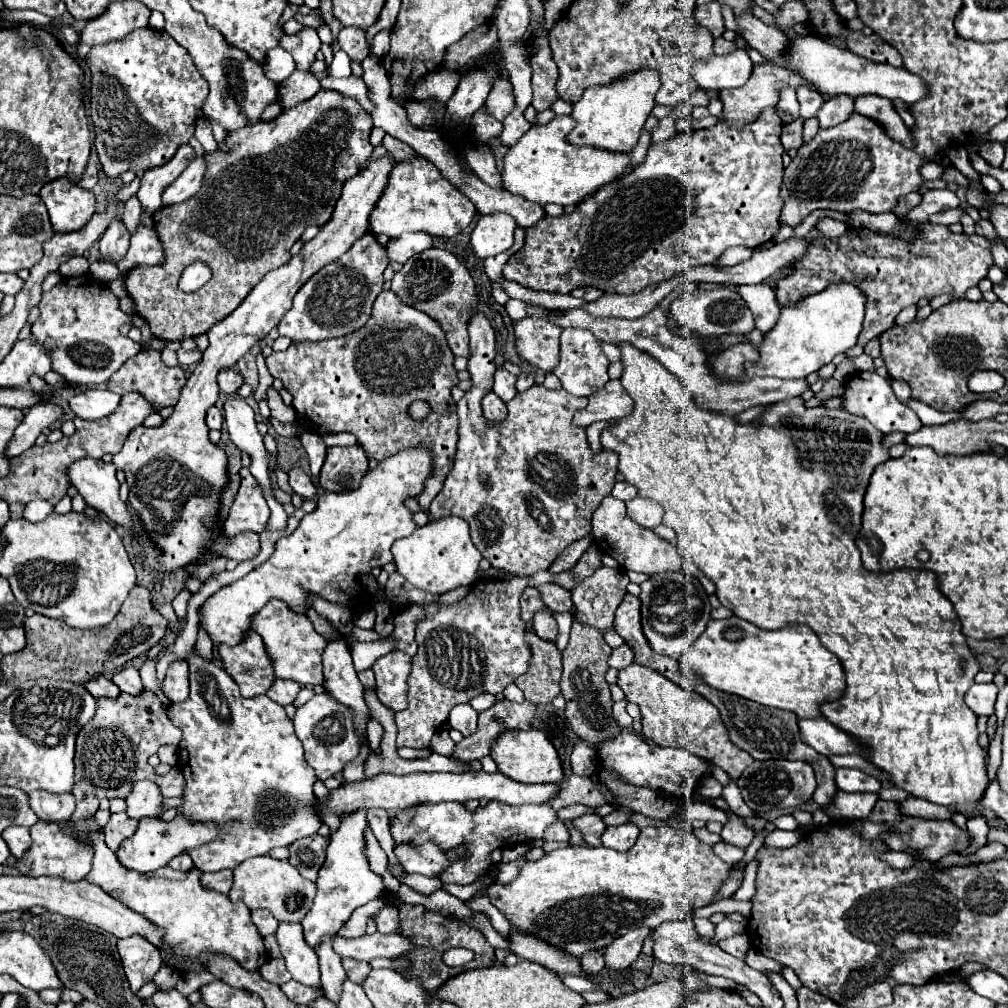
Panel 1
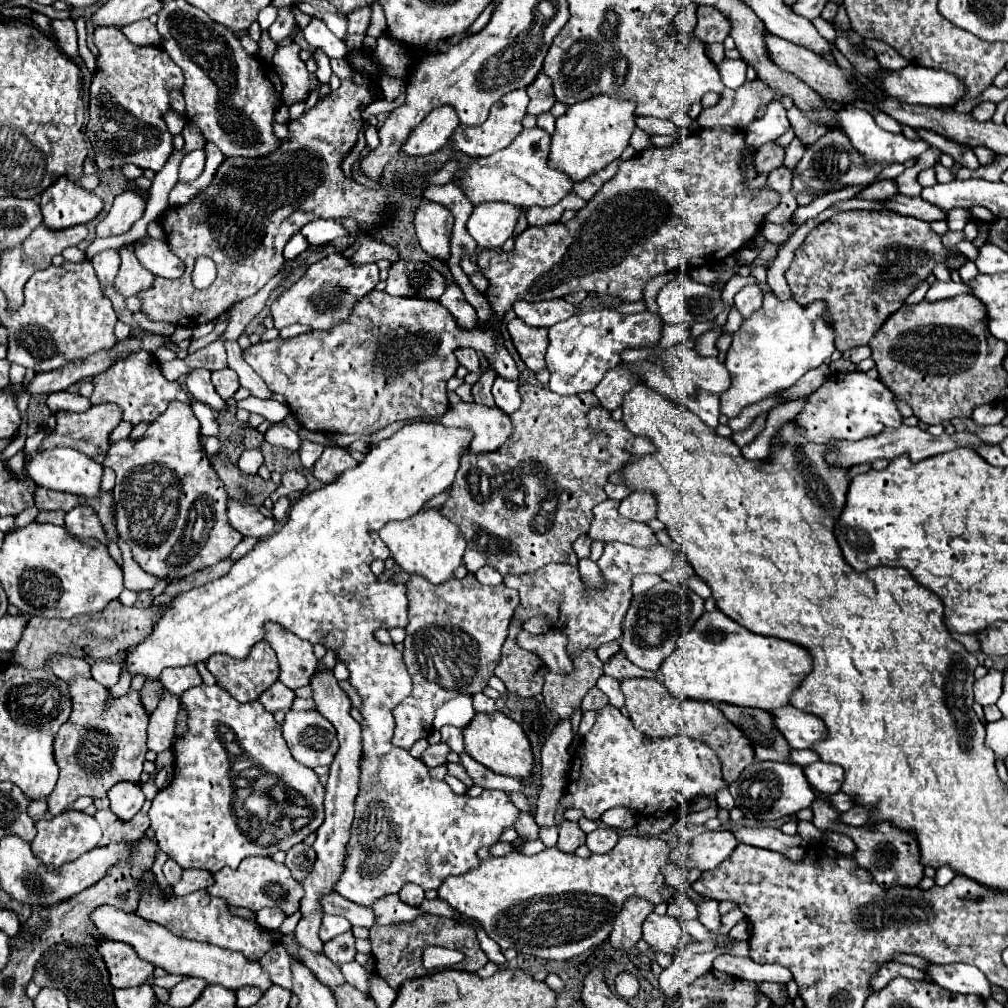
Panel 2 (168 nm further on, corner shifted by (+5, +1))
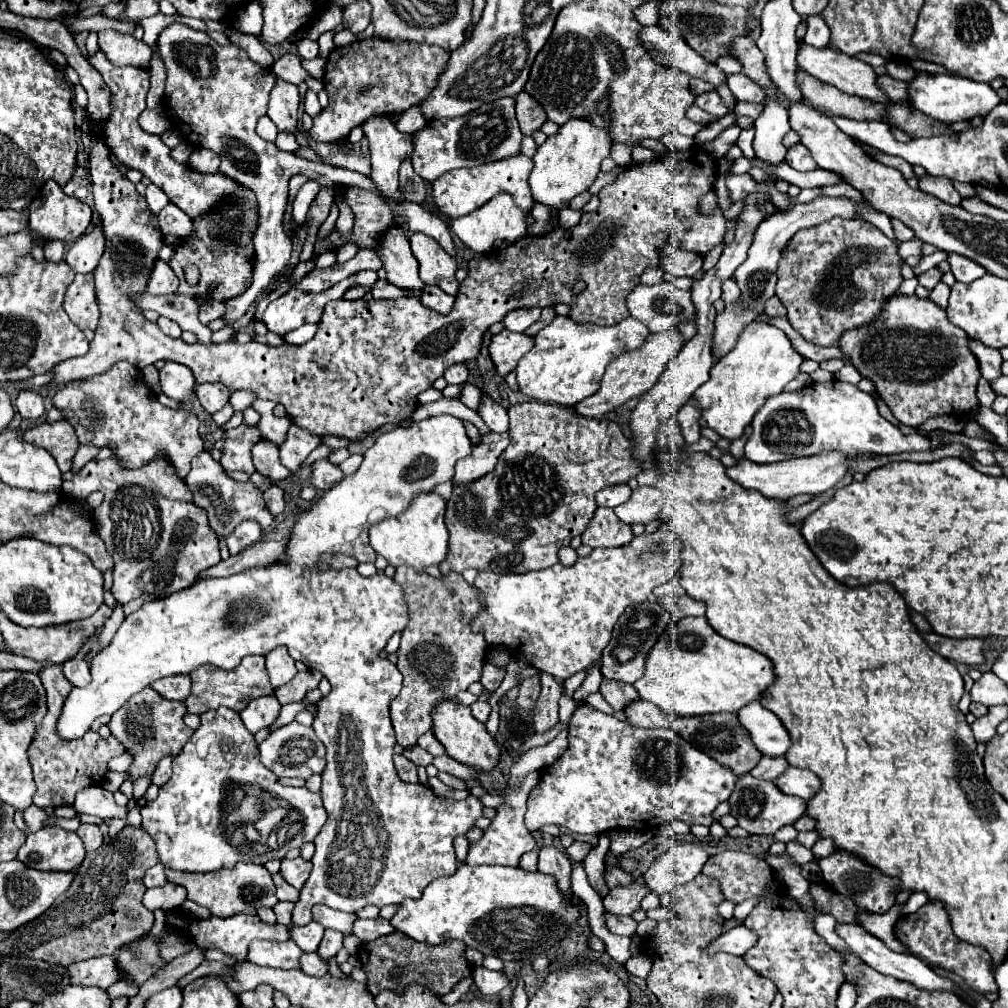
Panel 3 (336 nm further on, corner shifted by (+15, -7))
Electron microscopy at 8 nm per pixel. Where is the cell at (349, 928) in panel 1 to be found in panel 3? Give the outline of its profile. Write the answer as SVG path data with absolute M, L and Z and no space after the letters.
M293 922L289 924L289 938L303 950L303 952L317 952L319 942L323 938L323 926L317 922L309 922L305 926L295 926Z

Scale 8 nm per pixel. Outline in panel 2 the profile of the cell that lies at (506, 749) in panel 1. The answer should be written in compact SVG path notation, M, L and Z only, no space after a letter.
M477 712L477 716L463 730L463 734L465 734L465 752L477 762L481 762L485 768L503 776L511 776L511 778L523 778L523 780L531 778L533 768L535 768L531 742L527 734L523 732L523 726L517 724L515 720L507 718L501 712L493 712L493 714Z

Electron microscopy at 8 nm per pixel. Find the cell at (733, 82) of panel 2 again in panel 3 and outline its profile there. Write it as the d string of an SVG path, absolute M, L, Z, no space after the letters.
M741 72L727 76L727 86L733 92L733 96L743 102L763 102L765 98L765 92L761 92L761 88Z

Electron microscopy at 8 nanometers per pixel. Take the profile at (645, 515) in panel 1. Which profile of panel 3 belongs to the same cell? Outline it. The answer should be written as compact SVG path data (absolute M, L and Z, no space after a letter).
M643 486L633 490L631 498L615 508L615 514L629 524L649 524L665 508L665 496L659 488Z

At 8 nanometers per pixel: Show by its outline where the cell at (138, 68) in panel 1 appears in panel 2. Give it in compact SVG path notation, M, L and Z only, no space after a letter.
M97 28L95 30L95 46L99 48L99 56L97 56L97 70L93 74L93 80L91 80L91 88L89 88L89 94L91 94L91 100L89 100L89 124L87 124L87 136L93 144L93 150L95 150L95 164L99 170L109 170L109 168L117 168L117 166L125 166L125 164L135 164L137 168L145 170L153 170L153 172L159 172L165 162L169 160L171 152L173 152L173 136L169 134L167 130L167 122L165 122L165 114L171 110L171 90L175 88L183 88L183 72L179 70L179 66L175 66L175 62L171 62L171 56L161 48L161 46L137 46L133 42L129 42L125 38L125 34L119 30L119 28Z

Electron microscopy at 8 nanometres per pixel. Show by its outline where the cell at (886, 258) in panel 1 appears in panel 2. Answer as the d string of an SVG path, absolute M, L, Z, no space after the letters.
M849 210L833 214L829 220L815 226L805 242L795 250L793 264L787 270L787 284L791 296L797 304L807 306L815 300L825 298L827 310L831 314L831 324L835 328L837 350L845 352L853 346L867 344L877 330L883 326L887 316L897 312L905 298L933 274L935 264L947 266L951 254L961 254L957 248L947 248L941 244L941 236L931 230L927 222L919 222L911 216L899 216L895 212L867 212L867 210Z

